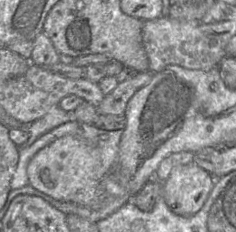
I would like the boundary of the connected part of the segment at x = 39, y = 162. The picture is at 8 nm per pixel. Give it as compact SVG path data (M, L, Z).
M73 136L58 138L40 149L27 166L29 185L53 199L98 209L104 200L102 168L97 150Z

